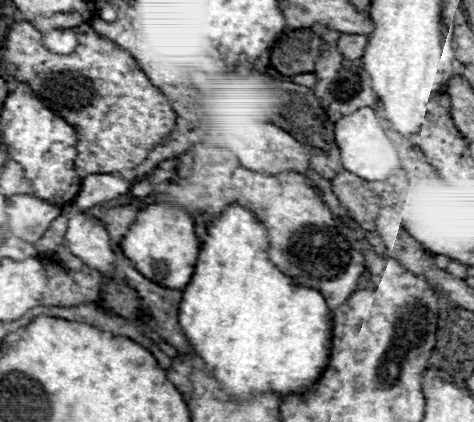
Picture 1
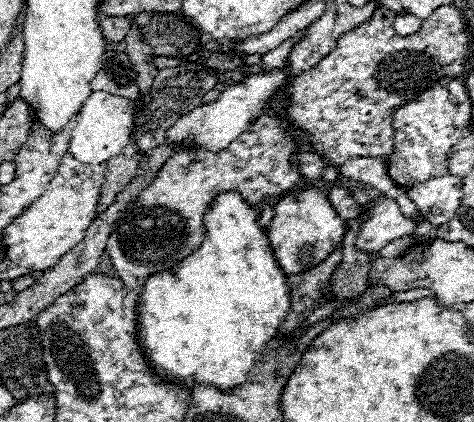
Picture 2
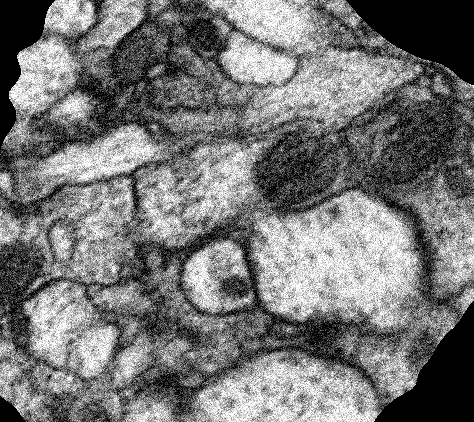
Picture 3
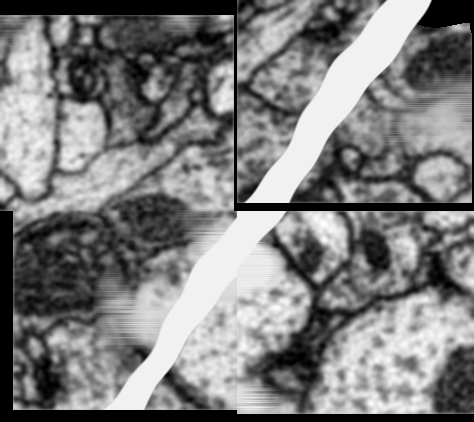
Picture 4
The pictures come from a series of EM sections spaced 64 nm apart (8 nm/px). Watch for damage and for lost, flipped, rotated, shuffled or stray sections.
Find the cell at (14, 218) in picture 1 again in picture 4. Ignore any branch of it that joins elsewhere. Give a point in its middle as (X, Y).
(437, 179)

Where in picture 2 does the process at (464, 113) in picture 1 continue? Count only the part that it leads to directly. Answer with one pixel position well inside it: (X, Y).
(11, 131)

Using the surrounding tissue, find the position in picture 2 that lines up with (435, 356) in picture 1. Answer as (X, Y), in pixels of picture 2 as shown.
(43, 373)

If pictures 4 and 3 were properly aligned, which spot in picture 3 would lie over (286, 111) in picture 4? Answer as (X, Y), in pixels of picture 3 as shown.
(130, 216)

